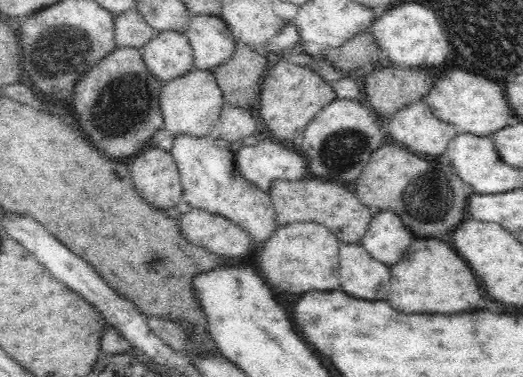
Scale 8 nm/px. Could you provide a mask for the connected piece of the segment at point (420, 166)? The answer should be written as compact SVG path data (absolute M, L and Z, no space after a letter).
M393 141L381 145L371 154L367 167L361 171L361 175L356 179L354 194L363 205L374 211L389 210L396 213L402 219L403 225L408 227L415 237L439 239L447 233L450 234L456 225L463 221L465 205L473 192L472 187L458 176L451 164L447 169L439 163L438 156L419 155Z

